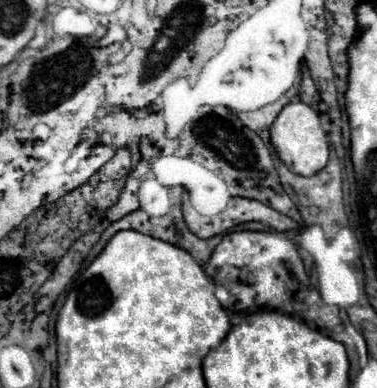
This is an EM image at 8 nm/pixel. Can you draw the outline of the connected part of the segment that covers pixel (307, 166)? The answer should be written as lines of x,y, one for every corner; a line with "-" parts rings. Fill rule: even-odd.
301,100
289,102
279,112
275,122
271,124
271,144
277,156
281,158
281,162
289,170
301,176
313,176
315,172
323,170
329,158
329,140
327,140
327,132
319,124
319,114
311,106
303,104

